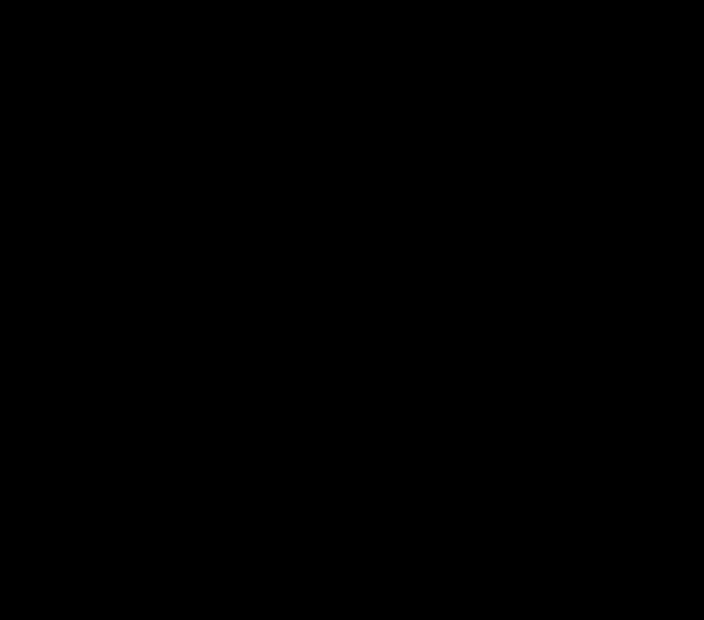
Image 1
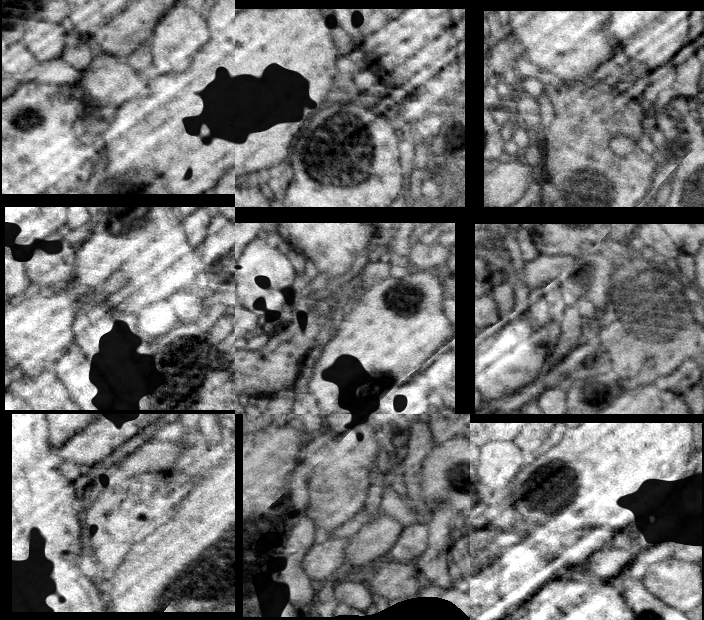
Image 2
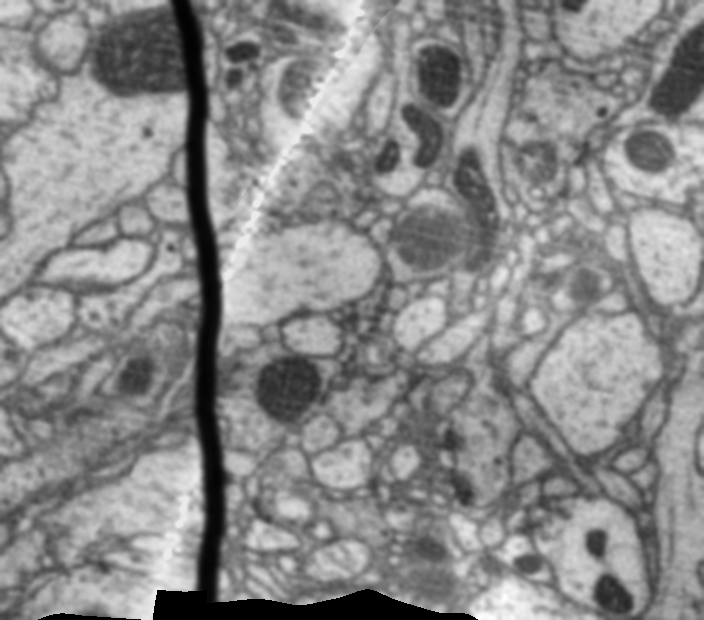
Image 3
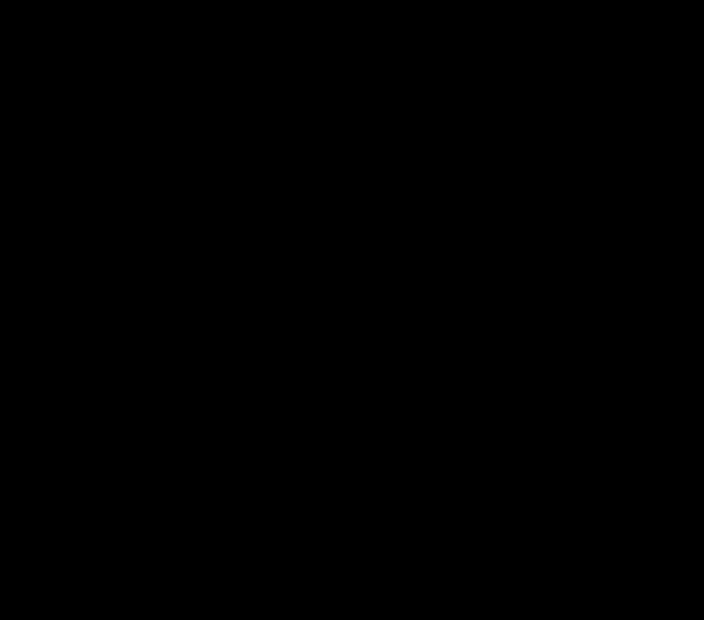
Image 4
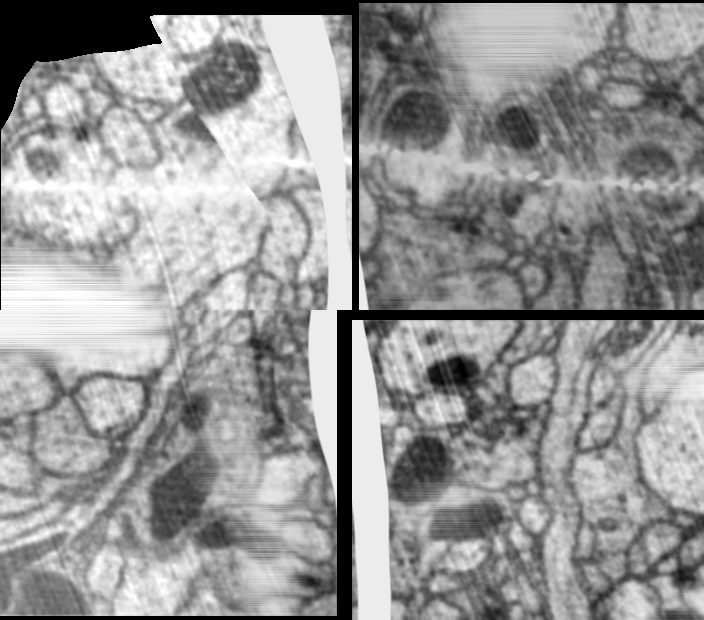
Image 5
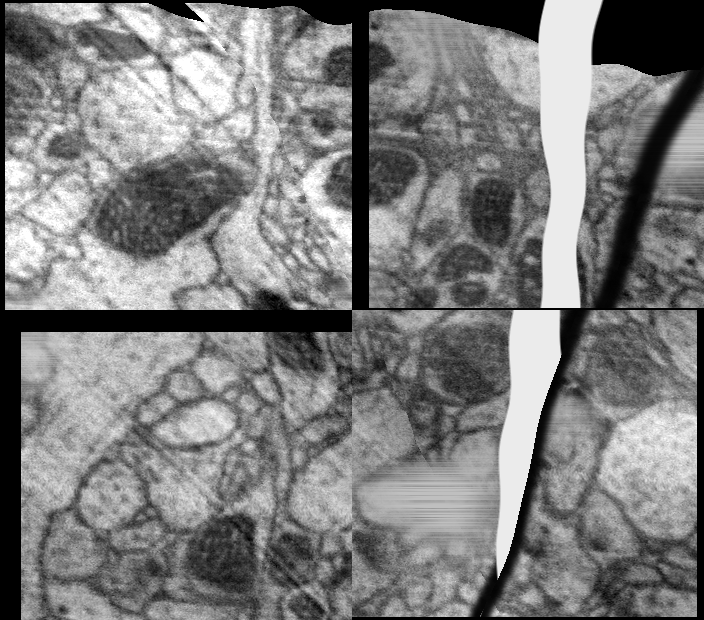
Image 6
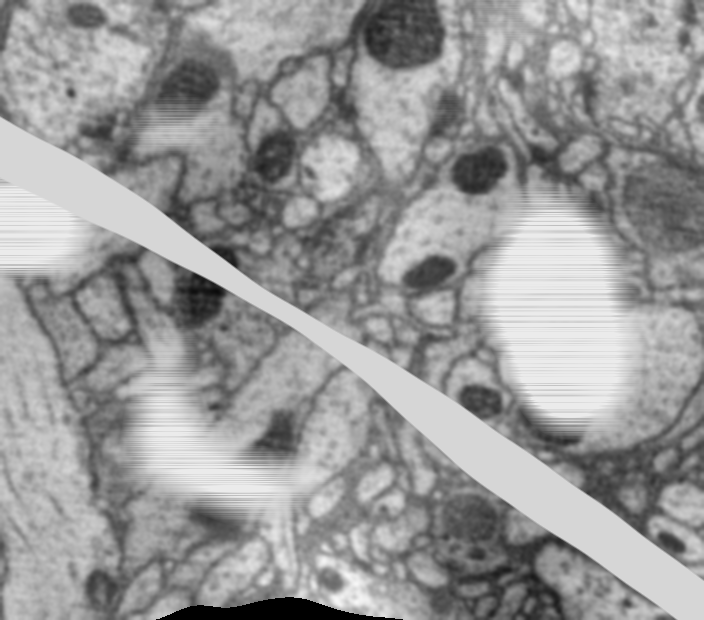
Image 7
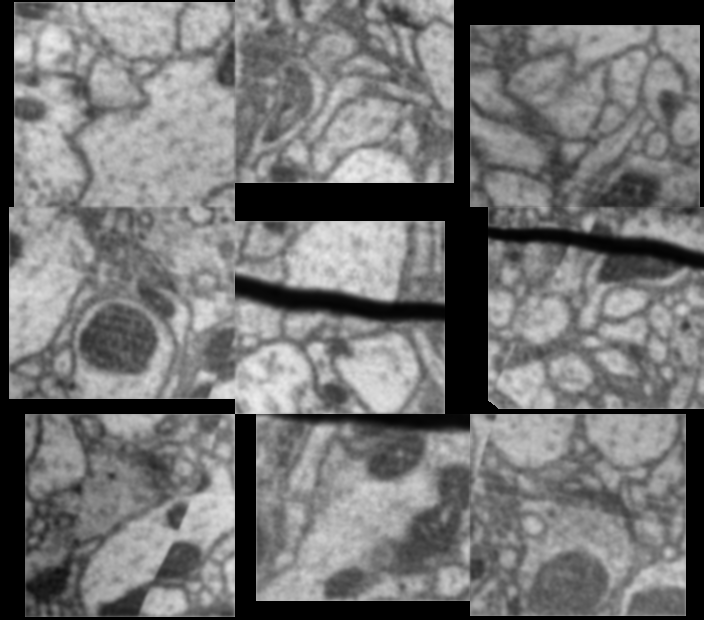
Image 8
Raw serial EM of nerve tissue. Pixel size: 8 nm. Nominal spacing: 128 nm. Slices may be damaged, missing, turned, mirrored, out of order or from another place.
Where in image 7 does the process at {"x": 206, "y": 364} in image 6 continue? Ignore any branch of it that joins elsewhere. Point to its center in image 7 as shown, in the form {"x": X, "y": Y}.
{"x": 276, "y": 149}

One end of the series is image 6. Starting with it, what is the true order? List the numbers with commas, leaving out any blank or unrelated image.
6, 3, 5, 8, 2, 7

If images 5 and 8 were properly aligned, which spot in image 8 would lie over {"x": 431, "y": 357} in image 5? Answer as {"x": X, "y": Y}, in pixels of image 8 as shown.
{"x": 129, "y": 589}

